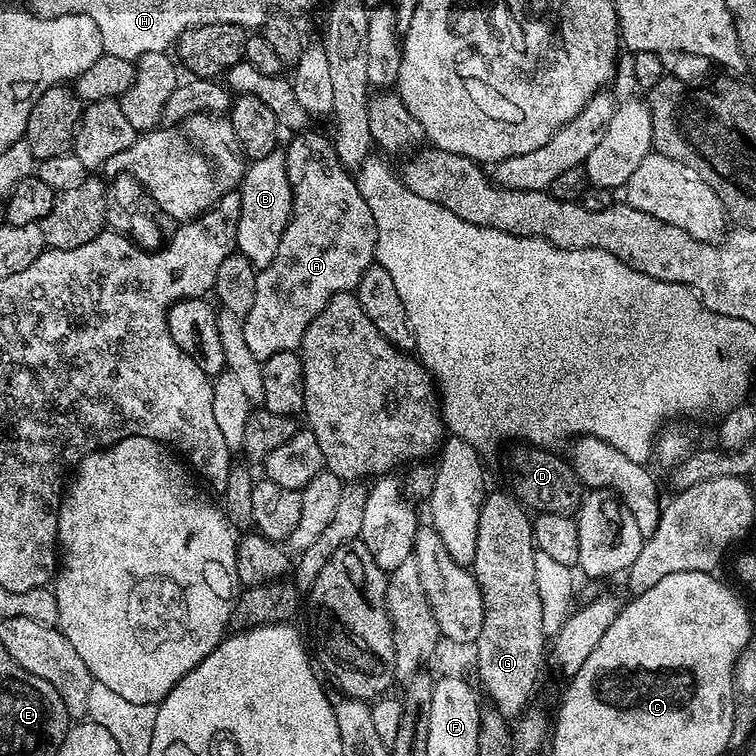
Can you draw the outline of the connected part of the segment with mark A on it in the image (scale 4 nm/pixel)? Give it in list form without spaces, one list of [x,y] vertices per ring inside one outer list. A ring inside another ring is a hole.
[[[305,130],[291,137],[288,148],[283,149],[284,167],[288,185],[292,188],[292,216],[288,220],[274,262],[259,269],[254,286],[254,306],[242,318],[246,345],[254,358],[264,361],[274,354],[295,352],[302,338],[314,322],[314,318],[339,292],[352,292],[358,286],[362,274],[376,260],[376,223],[366,198],[356,185],[355,175],[341,164],[331,139],[320,132]]]

